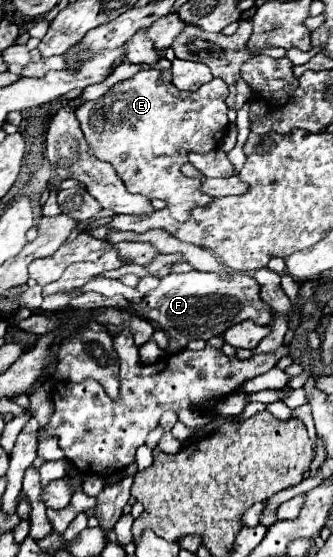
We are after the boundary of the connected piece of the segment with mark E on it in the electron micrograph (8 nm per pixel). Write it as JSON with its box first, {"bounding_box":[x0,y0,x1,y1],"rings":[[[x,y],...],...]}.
{"bounding_box":[75,69,229,221],"rings":[[[145,69],[139,71],[135,77],[113,85],[97,101],[87,101],[81,109],[75,111],[75,115],[81,123],[81,131],[89,145],[89,153],[93,153],[101,161],[111,163],[129,193],[141,193],[149,199],[163,199],[167,201],[171,215],[177,217],[177,221],[185,221],[193,207],[207,207],[211,197],[201,193],[199,179],[189,179],[181,175],[181,165],[189,161],[187,153],[191,151],[207,153],[219,147],[221,139],[229,129],[225,105],[227,93],[229,89],[221,79],[211,79],[197,91],[179,91],[171,83],[161,83],[157,69]]]}

